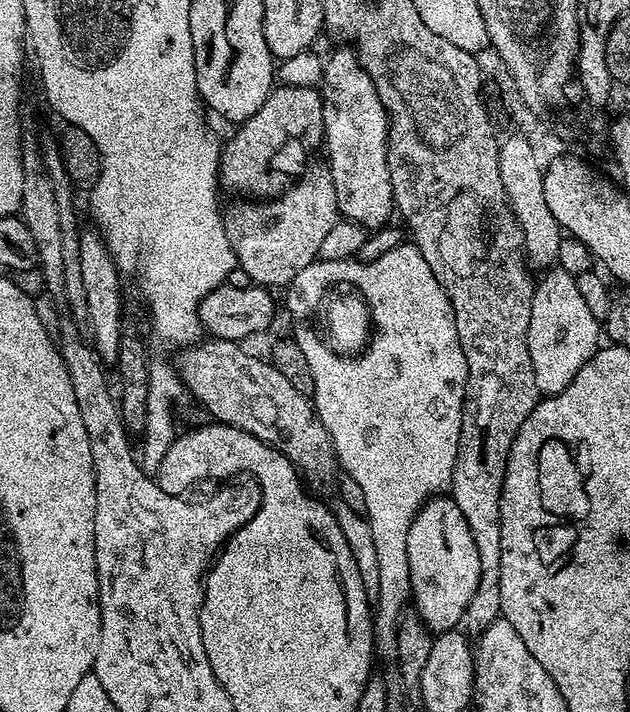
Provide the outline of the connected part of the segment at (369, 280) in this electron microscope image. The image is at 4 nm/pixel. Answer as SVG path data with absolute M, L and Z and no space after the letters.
M411 242L399 244L396 249L369 264L357 258L320 258L314 266L328 272L326 279L335 277L360 293L367 304L372 327L370 339L359 354L339 356L335 347L324 340L316 344L319 335L314 340L304 340L302 354L312 352L312 356L316 356L316 360L306 360L308 377L312 379L310 399L336 448L339 467L352 475L351 483L360 487L364 499L364 512L368 516L368 528L372 531L372 548L376 551L374 648L379 655L381 652L392 658L396 654L396 631L405 611L404 603L409 603L412 590L406 534L410 534L412 520L421 508L451 485L456 461L458 384L456 388L457 357L454 355L452 307L438 278L434 278L430 266L426 266L426 258L422 258Z

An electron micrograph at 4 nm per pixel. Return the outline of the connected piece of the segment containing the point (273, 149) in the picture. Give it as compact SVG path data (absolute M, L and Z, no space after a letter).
M276 86L268 93L266 102L220 149L218 184L238 198L275 198L289 187L290 179L305 171L308 152L324 143L326 105L316 88L306 86Z

